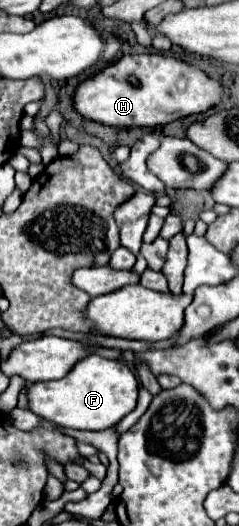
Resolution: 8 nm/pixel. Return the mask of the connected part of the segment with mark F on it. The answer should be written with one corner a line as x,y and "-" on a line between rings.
88,355
68,371
64,379
32,383
26,387
28,409
60,427
102,431
114,427
124,415
136,407
138,381
122,361
110,361
100,355

